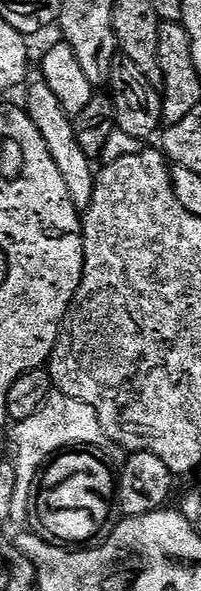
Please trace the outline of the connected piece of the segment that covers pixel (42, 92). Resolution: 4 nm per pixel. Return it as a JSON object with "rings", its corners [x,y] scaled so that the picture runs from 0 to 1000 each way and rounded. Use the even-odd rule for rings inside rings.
{"rings":[[[219,137],[154,139],[124,149],[129,174],[119,186],[199,218],[199,232],[219,232],[219,245],[239,245],[239,259],[259,259],[259,272],[279,272],[279,286],[299,286],[299,299],[318,299],[318,313],[338,313],[338,333],[358,333],[358,347],[418,360],[458,347],[478,283],[458,269],[423,262],[378,235],[373,203],[318,183],[308,173],[259,157],[259,151]],[[149,147],[149,149],[144,149]]]}

